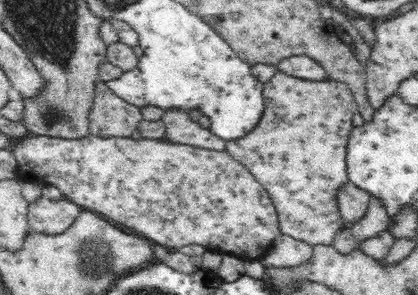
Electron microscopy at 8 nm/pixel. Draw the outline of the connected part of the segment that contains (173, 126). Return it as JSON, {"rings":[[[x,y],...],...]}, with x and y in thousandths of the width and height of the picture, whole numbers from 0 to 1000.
{"rings":[[[440,359],[395,363],[385,410],[392,420],[388,475],[397,485],[531,519],[543,512],[541,481],[512,458],[502,437],[483,437],[476,417],[455,397],[450,366],[440,366]]]}

